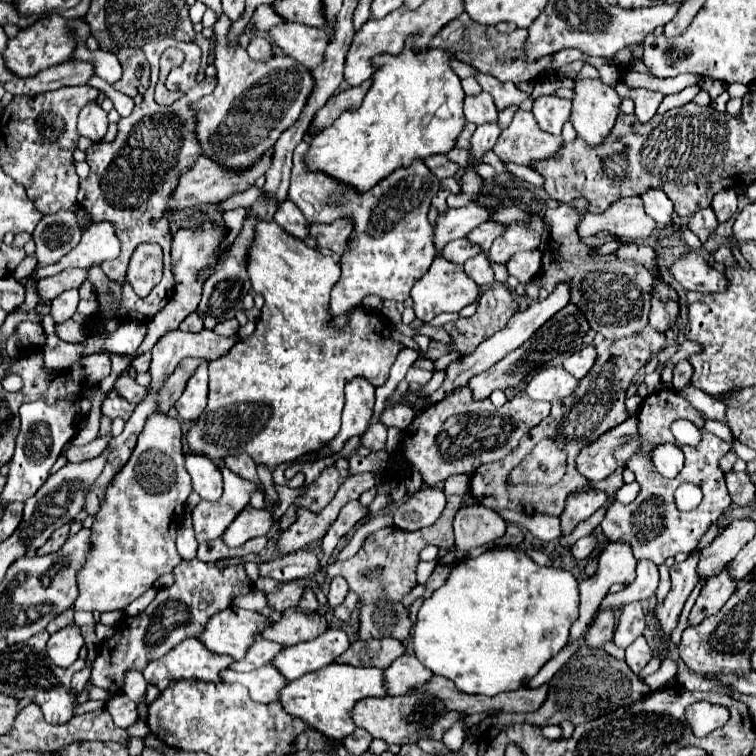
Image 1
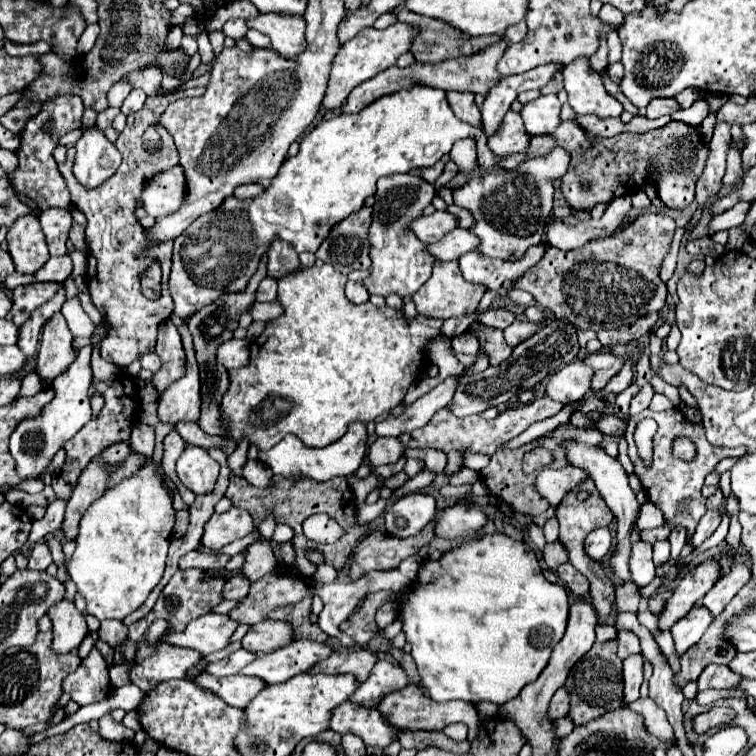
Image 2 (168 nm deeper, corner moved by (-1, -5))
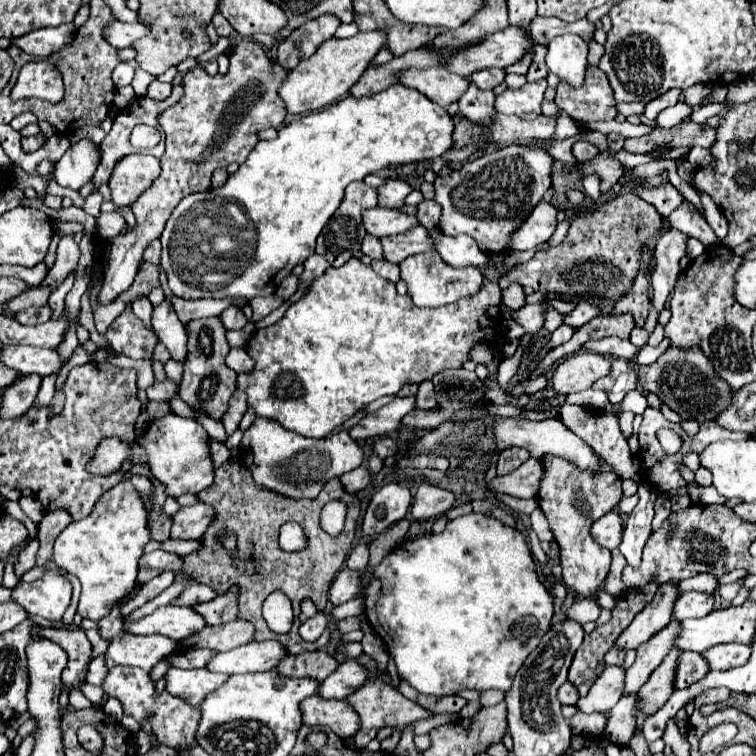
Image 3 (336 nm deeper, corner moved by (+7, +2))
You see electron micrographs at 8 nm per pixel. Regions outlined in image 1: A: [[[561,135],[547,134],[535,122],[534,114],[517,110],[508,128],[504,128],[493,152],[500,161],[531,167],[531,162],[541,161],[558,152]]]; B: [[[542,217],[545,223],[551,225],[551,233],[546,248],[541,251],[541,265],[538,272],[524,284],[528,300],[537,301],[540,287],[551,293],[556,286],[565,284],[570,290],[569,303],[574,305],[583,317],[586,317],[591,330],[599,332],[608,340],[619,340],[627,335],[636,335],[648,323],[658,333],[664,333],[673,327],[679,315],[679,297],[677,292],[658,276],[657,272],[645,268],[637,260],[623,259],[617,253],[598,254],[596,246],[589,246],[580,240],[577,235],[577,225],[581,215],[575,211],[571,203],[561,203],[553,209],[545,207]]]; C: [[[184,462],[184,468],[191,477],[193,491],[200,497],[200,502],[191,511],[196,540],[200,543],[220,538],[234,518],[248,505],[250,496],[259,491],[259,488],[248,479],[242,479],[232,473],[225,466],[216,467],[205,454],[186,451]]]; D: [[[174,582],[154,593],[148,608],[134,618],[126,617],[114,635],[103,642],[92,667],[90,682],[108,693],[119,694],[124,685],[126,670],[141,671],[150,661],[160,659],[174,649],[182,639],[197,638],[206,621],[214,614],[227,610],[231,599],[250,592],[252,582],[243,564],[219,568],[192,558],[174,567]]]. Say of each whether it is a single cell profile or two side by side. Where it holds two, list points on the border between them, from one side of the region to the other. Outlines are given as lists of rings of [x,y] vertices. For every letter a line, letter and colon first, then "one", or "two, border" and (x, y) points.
A: one
B: two, border (659, 277), (655, 281), (655, 287), (650, 299), (649, 322)
C: two, border (220, 468), (222, 493), (215, 500), (200, 499)
D: one

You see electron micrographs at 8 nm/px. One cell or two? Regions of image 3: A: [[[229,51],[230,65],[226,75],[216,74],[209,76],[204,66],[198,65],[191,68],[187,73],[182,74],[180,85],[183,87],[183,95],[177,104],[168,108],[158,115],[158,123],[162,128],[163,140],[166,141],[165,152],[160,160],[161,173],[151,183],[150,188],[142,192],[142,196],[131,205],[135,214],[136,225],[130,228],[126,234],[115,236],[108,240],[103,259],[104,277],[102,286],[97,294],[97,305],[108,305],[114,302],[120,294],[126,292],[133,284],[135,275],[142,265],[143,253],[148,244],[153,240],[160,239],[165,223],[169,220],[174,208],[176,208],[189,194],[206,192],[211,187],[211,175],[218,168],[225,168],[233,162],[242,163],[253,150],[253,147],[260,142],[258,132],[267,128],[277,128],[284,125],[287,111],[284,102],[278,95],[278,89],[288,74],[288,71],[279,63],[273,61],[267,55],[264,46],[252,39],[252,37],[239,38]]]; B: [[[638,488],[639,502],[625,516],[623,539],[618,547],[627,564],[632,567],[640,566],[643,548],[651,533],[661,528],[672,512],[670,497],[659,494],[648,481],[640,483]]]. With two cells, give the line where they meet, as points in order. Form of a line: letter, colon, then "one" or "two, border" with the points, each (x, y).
A: one
B: two, border (659, 494), (654, 500), (652, 509), (653, 516), (650, 521), (652, 531)

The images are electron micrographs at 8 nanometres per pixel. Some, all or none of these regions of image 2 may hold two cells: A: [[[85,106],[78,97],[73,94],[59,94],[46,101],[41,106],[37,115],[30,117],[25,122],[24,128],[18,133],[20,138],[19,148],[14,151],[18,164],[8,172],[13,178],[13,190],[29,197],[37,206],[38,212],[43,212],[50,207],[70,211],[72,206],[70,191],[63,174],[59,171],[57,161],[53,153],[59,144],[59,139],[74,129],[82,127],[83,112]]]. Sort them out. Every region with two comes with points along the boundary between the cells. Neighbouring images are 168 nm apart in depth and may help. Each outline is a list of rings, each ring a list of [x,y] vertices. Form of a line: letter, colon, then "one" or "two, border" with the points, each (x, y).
A: one

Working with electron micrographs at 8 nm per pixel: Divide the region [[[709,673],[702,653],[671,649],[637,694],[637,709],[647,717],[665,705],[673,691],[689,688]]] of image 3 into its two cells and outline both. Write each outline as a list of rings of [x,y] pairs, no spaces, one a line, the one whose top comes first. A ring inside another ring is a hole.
[[[671,649],[667,657],[651,673],[637,694],[637,709],[647,717],[655,714],[665,705],[674,691],[675,670],[678,663],[679,650]]]
[[[680,651],[675,670],[674,691],[689,688],[709,673],[709,664],[702,653]]]

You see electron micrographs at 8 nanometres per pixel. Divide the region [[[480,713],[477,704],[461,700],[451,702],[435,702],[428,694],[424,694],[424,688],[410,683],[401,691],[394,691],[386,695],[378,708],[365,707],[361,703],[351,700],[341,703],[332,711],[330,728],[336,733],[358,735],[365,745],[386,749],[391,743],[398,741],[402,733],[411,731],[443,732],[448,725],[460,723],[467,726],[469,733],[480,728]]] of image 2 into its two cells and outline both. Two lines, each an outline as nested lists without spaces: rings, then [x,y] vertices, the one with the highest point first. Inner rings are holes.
[[[410,683],[401,691],[394,691],[386,695],[378,706],[378,711],[395,724],[395,727],[411,731],[443,732],[448,725],[460,723],[467,726],[469,733],[480,728],[480,713],[477,704],[464,702],[461,700],[451,700],[451,702],[435,702],[428,694],[424,694],[424,688]]]
[[[351,700],[341,703],[332,711],[330,728],[336,733],[358,735],[365,745],[386,749],[398,741],[407,729],[395,727],[378,708],[365,707]]]

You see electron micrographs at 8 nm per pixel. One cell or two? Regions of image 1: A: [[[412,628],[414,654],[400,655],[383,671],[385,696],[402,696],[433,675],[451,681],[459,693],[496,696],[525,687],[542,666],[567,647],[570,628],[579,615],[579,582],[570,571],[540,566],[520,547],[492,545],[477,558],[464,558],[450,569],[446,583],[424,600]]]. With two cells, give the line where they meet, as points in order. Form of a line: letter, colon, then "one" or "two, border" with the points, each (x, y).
A: two, border (414, 653), (414, 656), (433, 674)

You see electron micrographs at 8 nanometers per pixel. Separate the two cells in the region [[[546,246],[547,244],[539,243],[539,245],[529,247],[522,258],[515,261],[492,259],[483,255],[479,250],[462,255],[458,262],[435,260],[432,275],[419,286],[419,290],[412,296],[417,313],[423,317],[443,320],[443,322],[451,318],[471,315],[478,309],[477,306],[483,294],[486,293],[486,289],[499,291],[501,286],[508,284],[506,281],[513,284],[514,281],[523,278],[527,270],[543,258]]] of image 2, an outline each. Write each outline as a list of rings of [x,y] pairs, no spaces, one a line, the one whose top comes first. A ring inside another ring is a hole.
[[[539,243],[527,248],[521,259],[502,261],[486,257],[479,250],[466,253],[458,259],[463,278],[476,285],[486,287],[487,290],[499,291],[501,286],[513,284],[523,278],[528,269],[543,258],[547,244]]]
[[[435,260],[432,275],[426,279],[413,296],[416,311],[423,317],[440,319],[445,322],[451,318],[471,315],[478,309],[481,297],[486,293],[486,287],[470,283],[463,278],[458,262]]]

